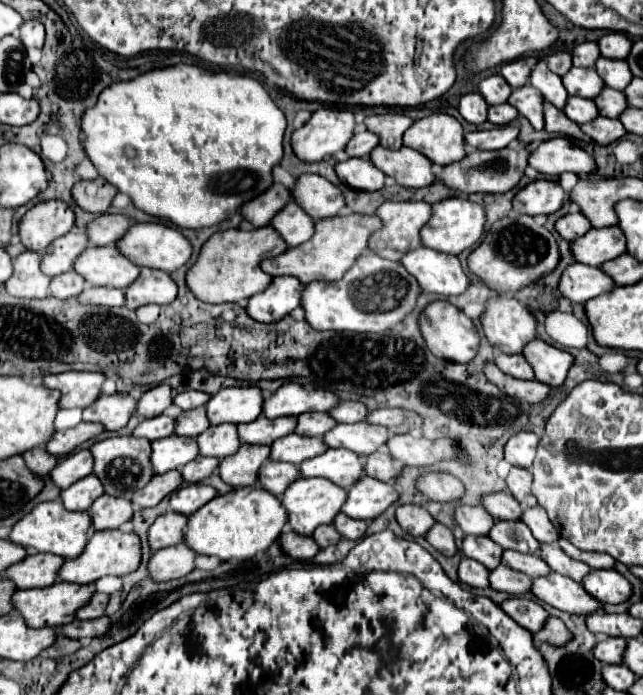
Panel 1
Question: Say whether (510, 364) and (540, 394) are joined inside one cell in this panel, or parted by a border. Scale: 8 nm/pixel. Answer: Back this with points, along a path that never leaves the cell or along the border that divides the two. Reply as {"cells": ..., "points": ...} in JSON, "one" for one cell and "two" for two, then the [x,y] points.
{"cells":"two","points":[[492,361],[504,373],[506,373],[506,375],[511,375],[516,379],[532,380],[535,378]]}

